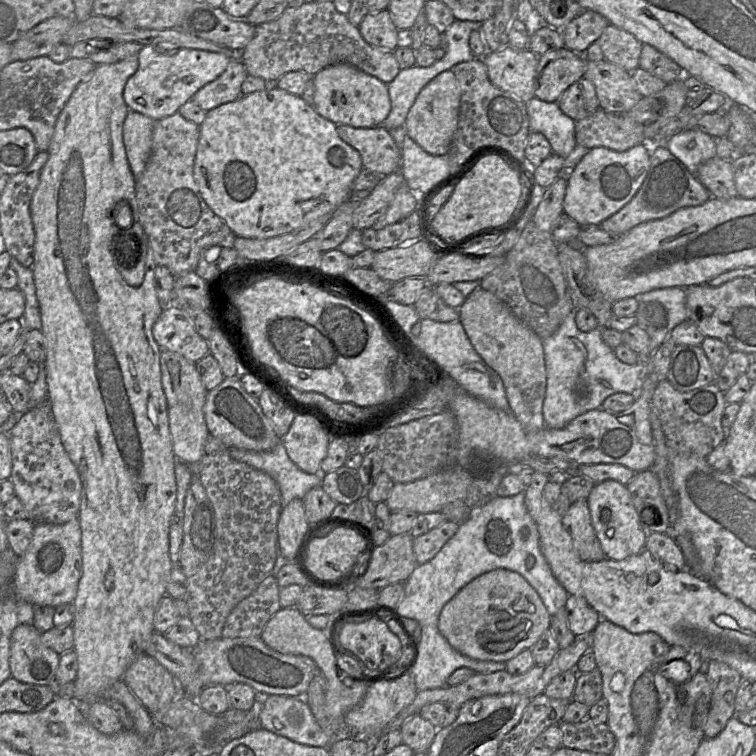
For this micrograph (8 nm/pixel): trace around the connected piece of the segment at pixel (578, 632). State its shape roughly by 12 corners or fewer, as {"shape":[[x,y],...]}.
{"shape":[[569,595],[565,608],[577,637],[591,634],[601,615],[579,596]]}

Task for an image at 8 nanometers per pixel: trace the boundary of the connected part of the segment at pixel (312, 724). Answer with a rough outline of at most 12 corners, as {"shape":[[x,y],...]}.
{"shape":[[256,693],[261,728],[330,745],[304,697]]}

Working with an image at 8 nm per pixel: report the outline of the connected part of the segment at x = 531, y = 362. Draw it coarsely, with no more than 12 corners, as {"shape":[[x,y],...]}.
{"shape":[[476,287],[459,320],[510,412],[545,426],[542,339]]}

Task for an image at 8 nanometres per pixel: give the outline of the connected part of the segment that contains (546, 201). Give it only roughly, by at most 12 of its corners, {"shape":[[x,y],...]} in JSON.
{"shape":[[567,175],[545,190],[532,219],[551,233],[564,213]]}

